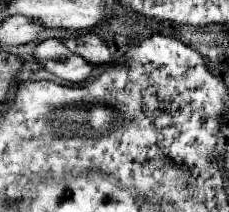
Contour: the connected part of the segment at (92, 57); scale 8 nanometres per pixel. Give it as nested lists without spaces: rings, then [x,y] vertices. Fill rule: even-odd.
[[[81,34],[71,38],[61,38],[65,46],[73,52],[85,58],[89,64],[103,64],[111,60],[111,54],[107,52],[107,44],[97,34]]]

